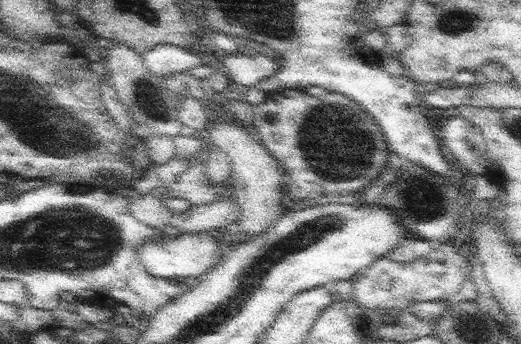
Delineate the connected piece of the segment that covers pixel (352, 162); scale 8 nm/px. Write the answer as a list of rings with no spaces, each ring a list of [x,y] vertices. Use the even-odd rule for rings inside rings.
[[[284,89],[267,93],[264,102],[253,107],[256,137],[290,175],[286,188],[294,201],[312,199],[315,203],[325,197],[337,201],[339,195],[359,193],[376,181],[387,163],[394,162],[387,161],[387,141],[375,119],[346,95],[328,92],[315,97],[305,90]]]

